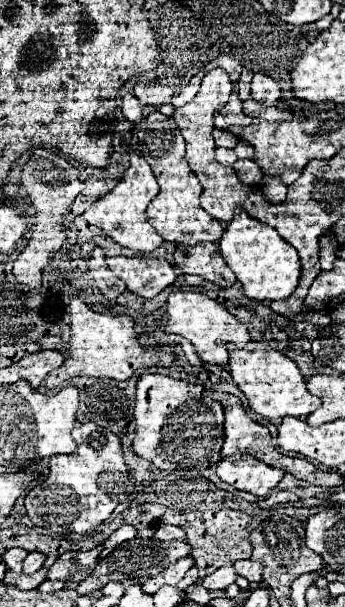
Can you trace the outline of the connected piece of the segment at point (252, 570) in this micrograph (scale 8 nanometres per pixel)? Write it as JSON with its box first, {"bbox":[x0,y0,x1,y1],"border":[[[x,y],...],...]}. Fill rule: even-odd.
{"bbox":[233,559,263,581],"border":[[[243,559],[243,561],[235,561],[233,565],[237,569],[237,575],[243,575],[249,581],[261,581],[261,575],[263,575],[261,563],[257,563],[253,559]]]}

